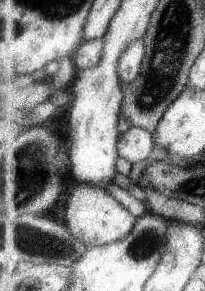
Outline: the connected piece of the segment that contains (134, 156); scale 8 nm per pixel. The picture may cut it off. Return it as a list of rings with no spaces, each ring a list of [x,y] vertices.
[[[132,126],[121,135],[118,144],[119,157],[130,163],[145,161],[155,145],[155,134],[140,126]]]

